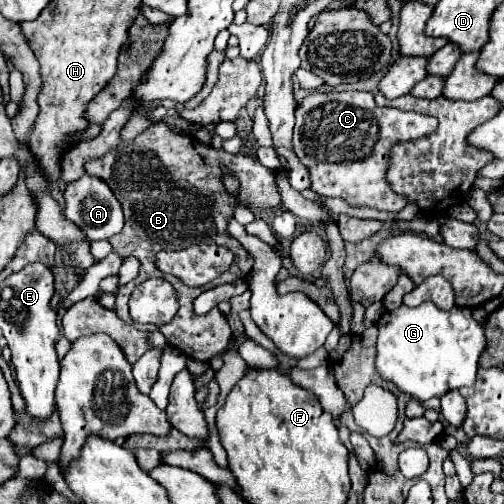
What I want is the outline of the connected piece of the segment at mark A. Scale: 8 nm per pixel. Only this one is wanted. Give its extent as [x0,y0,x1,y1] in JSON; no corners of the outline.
[64,173,124,241]

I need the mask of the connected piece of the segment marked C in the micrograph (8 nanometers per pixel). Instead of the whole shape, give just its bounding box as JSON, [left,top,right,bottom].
[292,91,438,213]

